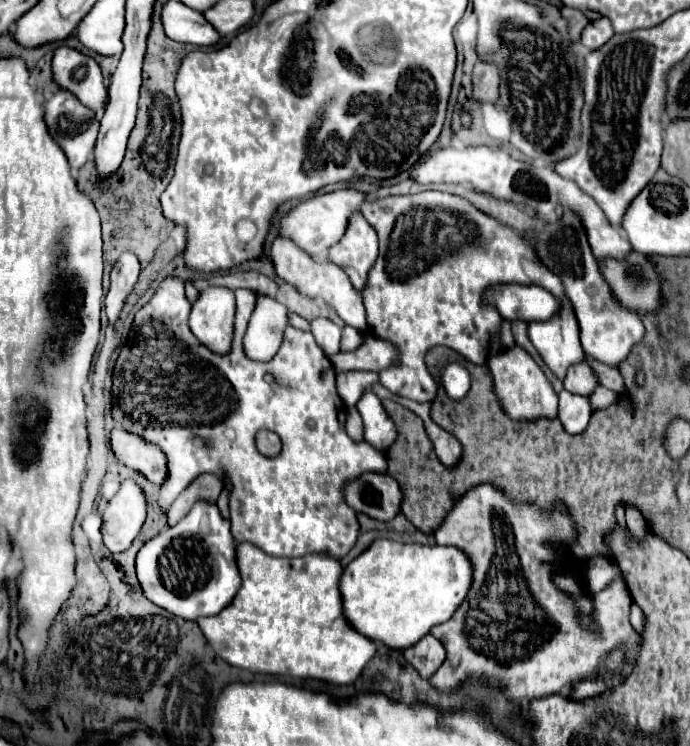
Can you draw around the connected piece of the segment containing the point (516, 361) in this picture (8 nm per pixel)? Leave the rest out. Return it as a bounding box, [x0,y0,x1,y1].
[488,347,558,421]

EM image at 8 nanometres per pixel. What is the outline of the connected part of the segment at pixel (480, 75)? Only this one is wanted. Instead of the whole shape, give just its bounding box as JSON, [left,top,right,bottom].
[472,61,498,103]

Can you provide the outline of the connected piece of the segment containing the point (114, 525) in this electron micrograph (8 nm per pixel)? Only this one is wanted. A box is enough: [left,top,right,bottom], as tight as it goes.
[102,479,146,553]

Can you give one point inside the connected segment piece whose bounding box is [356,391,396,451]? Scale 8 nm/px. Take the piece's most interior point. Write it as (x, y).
(379, 431)

